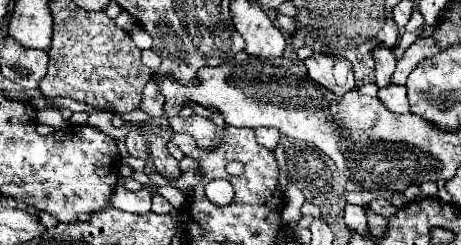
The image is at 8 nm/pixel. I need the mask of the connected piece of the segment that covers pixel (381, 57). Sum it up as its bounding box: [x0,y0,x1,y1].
[373,46,395,88]

